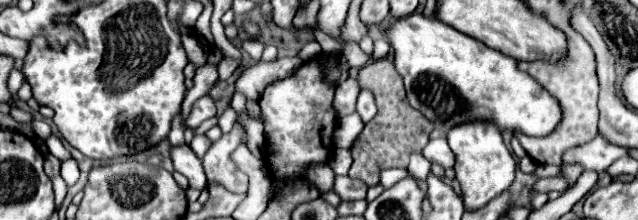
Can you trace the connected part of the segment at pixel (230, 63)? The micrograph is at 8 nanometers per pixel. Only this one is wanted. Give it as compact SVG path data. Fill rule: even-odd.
M224 58L218 64L218 80L228 80L236 68L238 68L238 62L234 58Z

